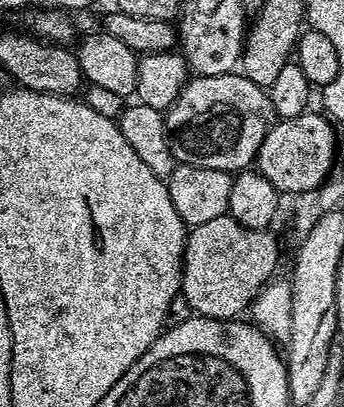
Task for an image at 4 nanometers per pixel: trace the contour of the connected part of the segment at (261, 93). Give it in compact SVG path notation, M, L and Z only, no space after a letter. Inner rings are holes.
M240 72L220 76L194 76L187 81L180 96L164 114L166 120L166 139L175 163L183 166L203 166L227 172L241 172L257 159L260 144L268 136L276 115L270 103L269 93L257 86Z

